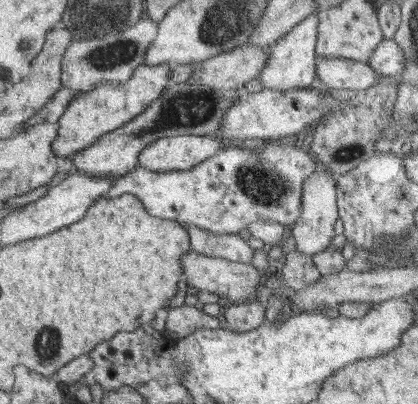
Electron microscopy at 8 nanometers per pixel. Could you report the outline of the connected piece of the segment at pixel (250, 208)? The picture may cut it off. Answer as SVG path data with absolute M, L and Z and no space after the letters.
M301 136L291 139L261 140L251 143L232 143L223 146L212 158L198 163L188 170L151 171L137 166L117 178L111 190L102 197L117 197L124 193L134 194L146 210L164 220L190 223L202 230L216 234L238 234L253 222L273 220L284 227L295 224L301 213L302 183L316 169L313 154L301 148Z

